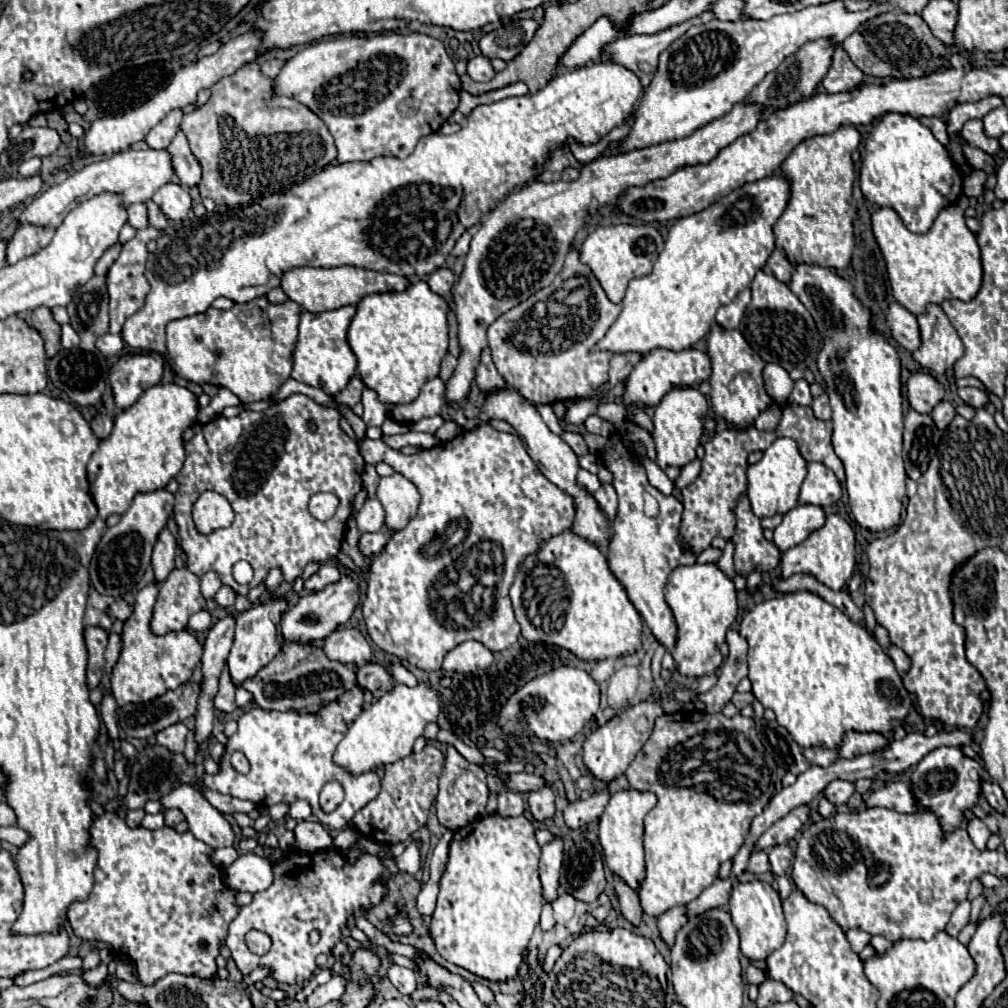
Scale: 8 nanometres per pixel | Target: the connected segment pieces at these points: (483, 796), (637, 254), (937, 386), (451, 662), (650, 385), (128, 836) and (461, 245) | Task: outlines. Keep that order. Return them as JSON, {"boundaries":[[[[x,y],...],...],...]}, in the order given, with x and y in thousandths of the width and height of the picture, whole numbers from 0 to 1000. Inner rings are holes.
{"boundaries":[[[[444,738],[442,746],[442,760],[438,764],[437,772],[437,786],[433,792],[433,808],[438,819],[444,823],[456,823],[464,815],[470,815],[482,802],[484,796],[484,780],[482,780],[482,766],[480,762],[466,758],[462,752],[458,752],[448,738]]],[[[613,222],[591,226],[575,244],[575,260],[585,264],[587,272],[593,276],[601,294],[607,300],[617,300],[625,276],[645,272],[653,252],[657,250],[659,238],[655,230],[645,222]]],[[[909,369],[901,375],[901,399],[913,411],[923,411],[937,397],[937,383],[923,371]]],[[[462,635],[442,649],[438,663],[452,667],[470,667],[486,661],[488,655],[490,655],[488,647],[478,637]]],[[[661,345],[645,347],[645,351],[629,363],[625,373],[621,375],[621,387],[619,397],[621,401],[633,401],[633,403],[651,403],[661,389],[665,389],[669,383],[683,383],[692,385],[698,377],[704,375],[704,355],[700,349],[694,349],[690,345],[681,345],[675,349],[667,349]]],[[[103,806],[101,810],[97,810],[89,821],[89,829],[91,829],[91,839],[95,839],[97,843],[97,857],[95,857],[95,863],[93,863],[93,881],[87,889],[85,895],[73,895],[67,903],[67,915],[73,923],[75,929],[79,931],[85,931],[85,933],[99,933],[99,935],[105,935],[111,938],[111,942],[119,948],[119,950],[129,950],[135,960],[137,960],[137,970],[139,974],[155,974],[157,970],[161,970],[163,966],[167,964],[179,964],[179,966],[185,966],[185,968],[198,968],[198,970],[212,970],[214,968],[214,954],[212,950],[216,948],[216,940],[218,940],[218,935],[224,933],[224,919],[228,917],[228,911],[232,911],[232,907],[236,907],[236,899],[232,897],[232,883],[228,883],[228,879],[220,877],[220,867],[218,863],[210,857],[210,841],[204,839],[202,835],[198,835],[196,831],[192,831],[192,827],[188,825],[183,825],[183,827],[177,827],[173,821],[159,821],[159,823],[147,823],[147,821],[141,821],[141,819],[135,819],[135,821],[129,821],[121,812],[117,812],[115,808],[111,806]]],[[[472,222],[472,224],[464,226],[464,228],[462,228],[462,230],[454,236],[454,240],[452,240],[450,248],[448,248],[448,254],[462,254],[462,252],[464,252],[464,242],[466,242],[466,236],[470,234],[470,228],[474,228],[474,224],[476,224],[476,222]]]]}

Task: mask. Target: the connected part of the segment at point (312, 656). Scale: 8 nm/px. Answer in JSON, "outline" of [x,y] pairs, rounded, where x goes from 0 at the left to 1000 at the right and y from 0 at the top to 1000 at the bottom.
{"outline":[[[284,637],[282,645],[266,661],[262,661],[252,673],[242,677],[242,683],[252,688],[252,694],[258,702],[280,706],[312,706],[351,681],[355,681],[355,677],[351,677],[351,667],[347,663],[337,657],[325,655],[323,649],[319,649],[319,643],[294,637]]]}

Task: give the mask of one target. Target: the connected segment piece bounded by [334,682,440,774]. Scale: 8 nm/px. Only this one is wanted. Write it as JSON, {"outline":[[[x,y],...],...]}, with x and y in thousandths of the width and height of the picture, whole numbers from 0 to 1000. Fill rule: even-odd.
{"outline":[[[415,677],[411,683],[401,679],[391,679],[375,696],[359,704],[351,714],[345,728],[337,736],[331,754],[347,764],[349,768],[359,768],[381,758],[395,756],[409,748],[413,732],[419,730],[423,718],[433,716],[437,708],[437,688],[425,677]]]}

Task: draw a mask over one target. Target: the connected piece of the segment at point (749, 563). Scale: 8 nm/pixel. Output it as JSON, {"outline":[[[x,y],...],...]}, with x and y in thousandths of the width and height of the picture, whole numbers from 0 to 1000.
{"outline":[[[740,488],[734,492],[728,504],[730,526],[724,534],[728,540],[728,562],[734,571],[742,571],[744,567],[762,567],[768,565],[774,558],[774,546],[768,538],[762,538],[756,530],[754,514],[748,512]]]}

